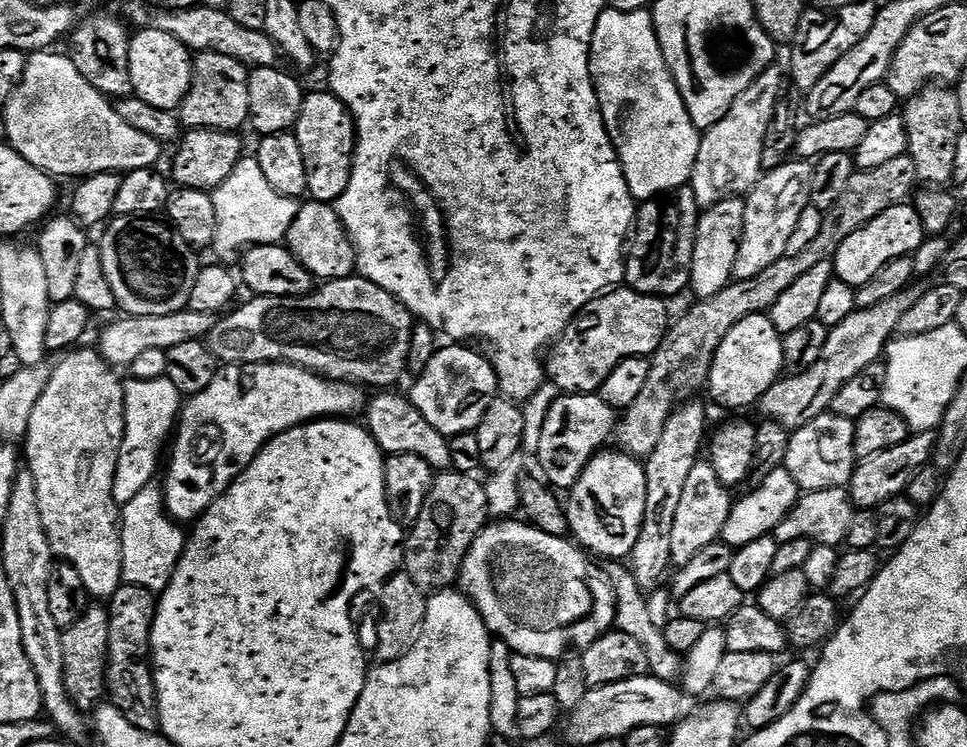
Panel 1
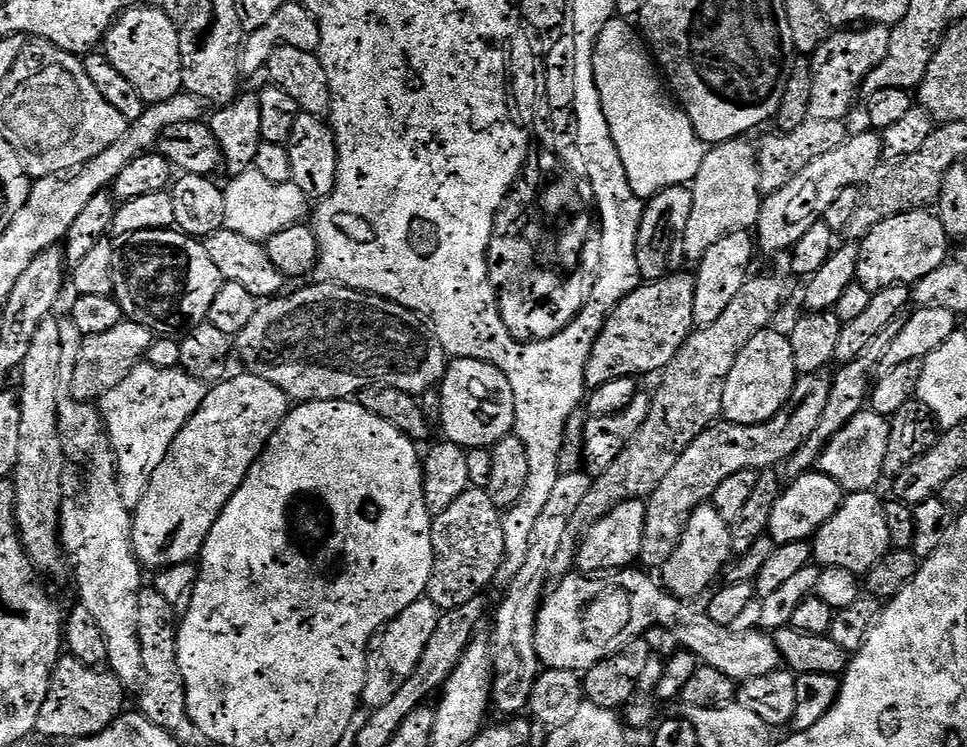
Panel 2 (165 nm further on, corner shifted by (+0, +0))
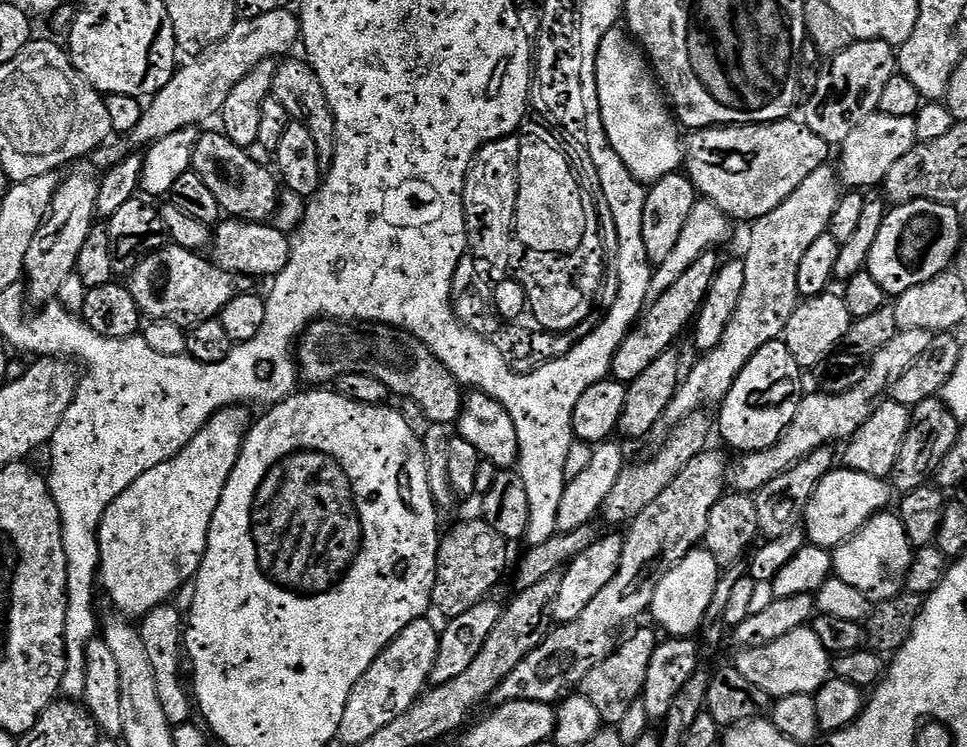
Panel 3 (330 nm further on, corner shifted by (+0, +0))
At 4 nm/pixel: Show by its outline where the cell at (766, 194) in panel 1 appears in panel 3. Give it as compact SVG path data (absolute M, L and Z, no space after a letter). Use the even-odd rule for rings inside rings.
M876 111L866 122L858 122L854 130L839 145L840 164L838 163L838 176L849 189L872 190L883 185L886 174L890 174L894 162L916 147L916 118L893 118L890 114Z

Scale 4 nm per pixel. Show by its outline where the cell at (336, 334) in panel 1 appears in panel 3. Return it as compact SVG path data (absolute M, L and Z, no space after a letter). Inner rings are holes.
M315 320L312 324L308 325L307 330L304 331L303 336L301 336L298 341L298 372L303 379L305 376L305 378L312 383L309 385L312 386L328 386L338 378L349 376L350 374L370 374L370 378L378 378L378 382L383 382L383 384L388 387L388 391L393 397L405 396L406 399L413 400L413 402L424 411L424 416L426 418L425 421L434 424L446 424L449 426L455 425L460 419L460 408L464 405L462 385L459 380L454 378L454 374L450 374L450 370L446 370L446 366L442 366L442 362L435 356L435 354L433 354L433 352L431 352L431 350L429 350L421 340L414 338L414 334L410 334L401 328L391 328L389 324L365 323L361 326L359 323L349 322L347 320Z

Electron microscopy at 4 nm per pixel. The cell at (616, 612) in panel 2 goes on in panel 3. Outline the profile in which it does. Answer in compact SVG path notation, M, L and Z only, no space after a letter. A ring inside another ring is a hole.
M811 626L790 630L790 634L769 644L757 648L744 646L739 651L734 660L734 667L770 698L790 694L810 696L830 678L830 654L824 649L822 642L818 642L818 634L814 634Z

